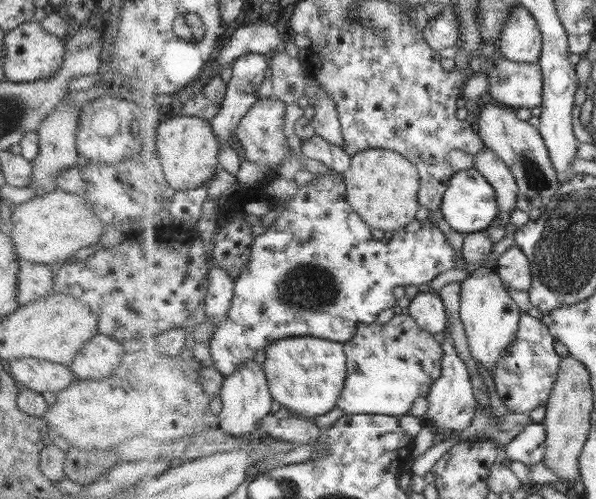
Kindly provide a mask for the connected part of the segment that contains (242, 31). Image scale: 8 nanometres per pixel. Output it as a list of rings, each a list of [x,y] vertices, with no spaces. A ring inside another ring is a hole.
[[[255,20],[252,24],[234,29],[231,38],[221,49],[217,63],[220,67],[228,67],[238,57],[248,53],[258,53],[270,58],[284,49],[288,37],[285,33],[278,33],[275,23]]]

